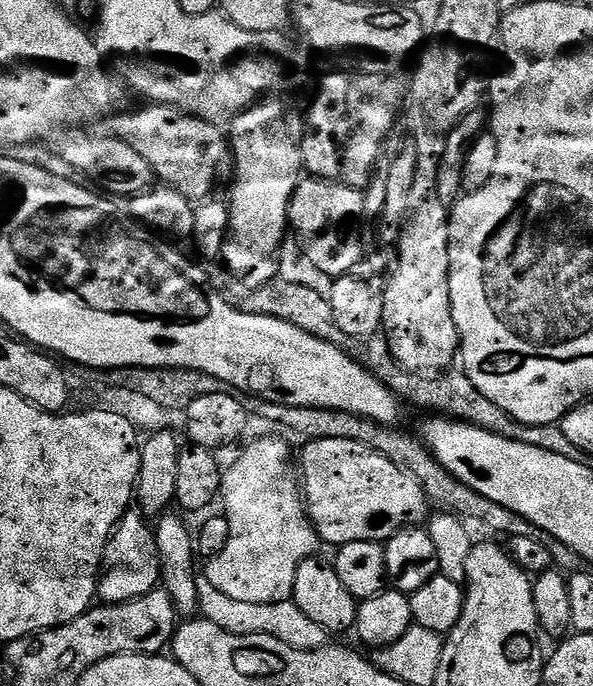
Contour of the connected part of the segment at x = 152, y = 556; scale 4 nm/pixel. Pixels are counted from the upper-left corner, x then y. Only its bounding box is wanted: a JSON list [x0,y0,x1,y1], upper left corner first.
[98,510,160,605]

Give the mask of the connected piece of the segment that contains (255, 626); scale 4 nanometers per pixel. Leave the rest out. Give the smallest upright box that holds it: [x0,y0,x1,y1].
[198,578,330,652]

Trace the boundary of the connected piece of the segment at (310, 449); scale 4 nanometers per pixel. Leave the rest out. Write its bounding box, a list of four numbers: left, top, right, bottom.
[298,438,430,546]

